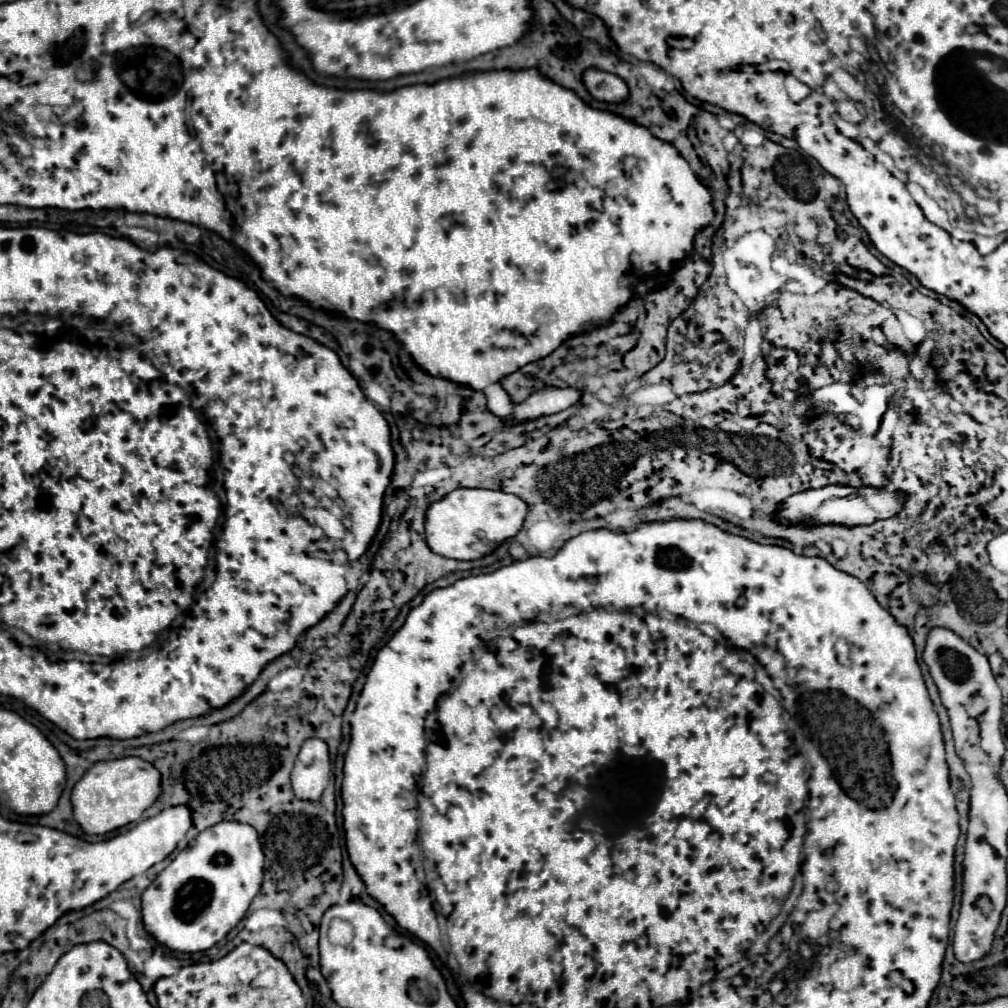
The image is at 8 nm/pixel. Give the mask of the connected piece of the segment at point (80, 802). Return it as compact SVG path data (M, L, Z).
M140 757L100 761L92 765L72 789L74 819L86 835L104 835L138 821L160 795L160 773Z

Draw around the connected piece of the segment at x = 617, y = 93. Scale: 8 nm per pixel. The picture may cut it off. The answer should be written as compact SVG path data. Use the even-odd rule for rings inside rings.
M588 69L584 73L584 85L596 101L622 103L624 99L628 99L628 85L624 83L624 79L606 71Z

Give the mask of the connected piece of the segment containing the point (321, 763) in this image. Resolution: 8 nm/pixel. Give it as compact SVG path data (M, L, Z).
M306 739L294 769L292 769L292 789L298 799L316 801L328 785L330 777L330 757L328 745L322 739Z

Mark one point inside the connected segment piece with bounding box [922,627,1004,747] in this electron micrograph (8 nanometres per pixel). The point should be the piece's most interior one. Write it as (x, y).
(961, 673)

